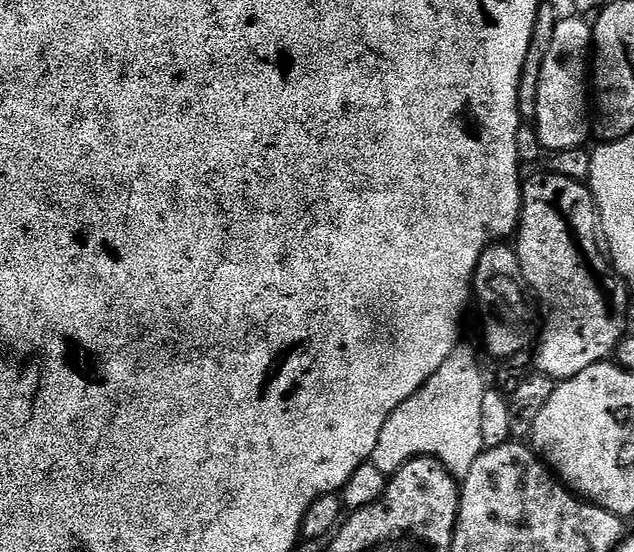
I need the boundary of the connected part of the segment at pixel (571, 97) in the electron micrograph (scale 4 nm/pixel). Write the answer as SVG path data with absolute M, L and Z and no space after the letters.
M557 18L556 28L550 37L550 53L542 61L542 77L538 77L538 105L534 116L534 126L540 138L541 148L545 152L561 151L585 146L590 139L590 56L593 54L592 28L587 18Z

